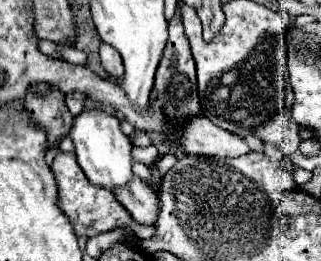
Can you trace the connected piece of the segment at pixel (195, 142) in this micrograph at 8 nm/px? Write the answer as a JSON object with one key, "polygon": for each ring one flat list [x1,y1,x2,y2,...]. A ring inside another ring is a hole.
{"polygon":[[198,116,186,122,186,134,182,134,182,148,186,150,186,154,222,158,234,158,250,152,248,144,242,138,214,126,206,116]]}

